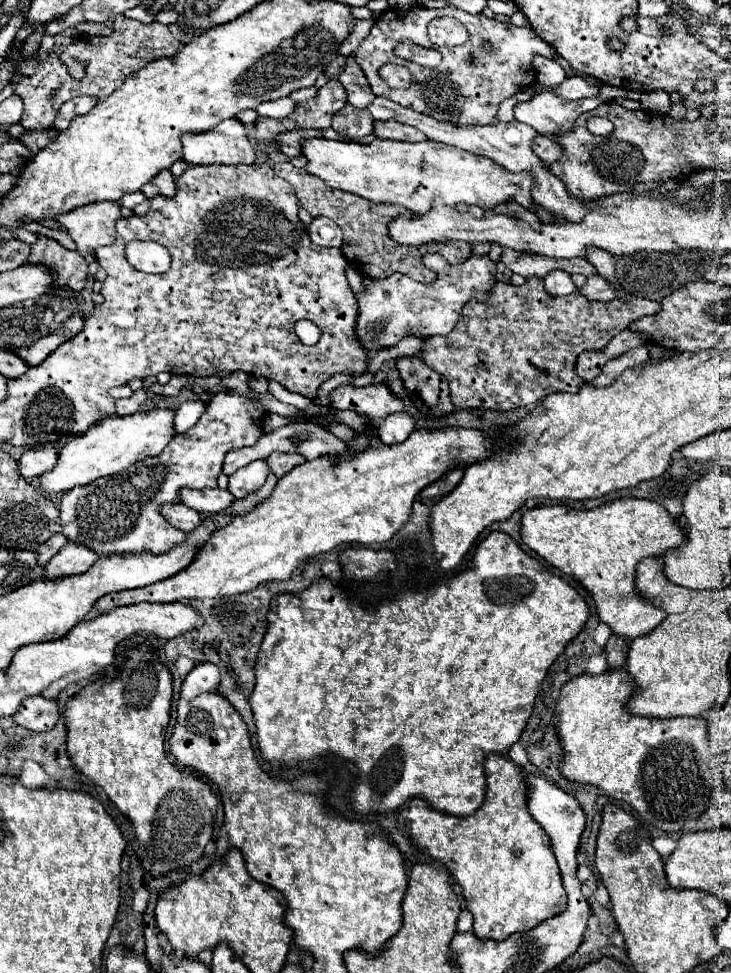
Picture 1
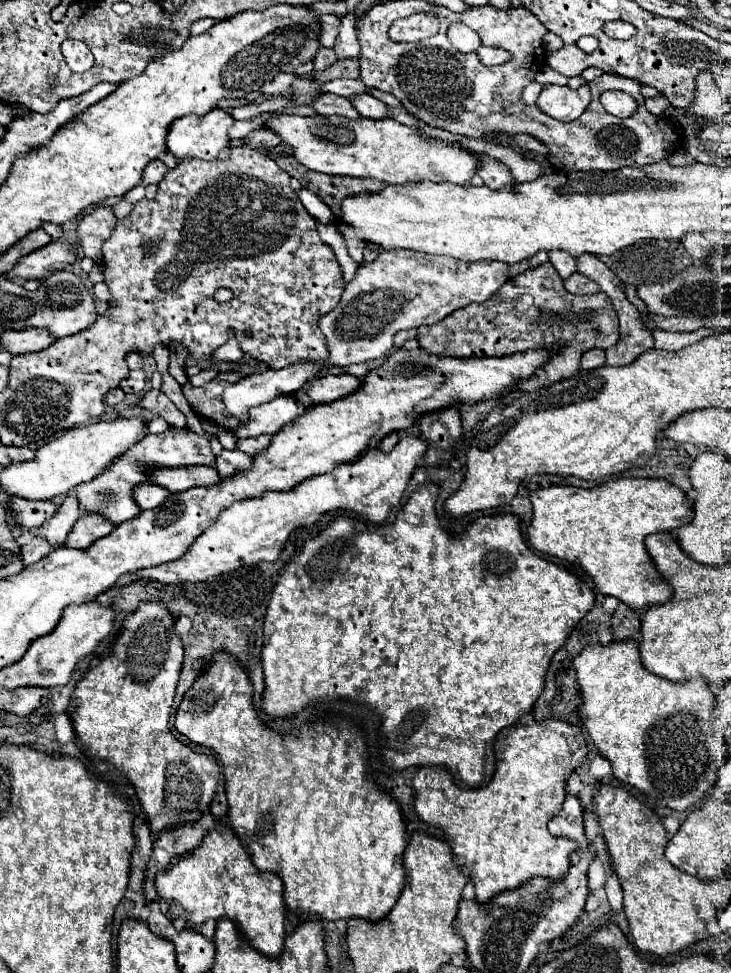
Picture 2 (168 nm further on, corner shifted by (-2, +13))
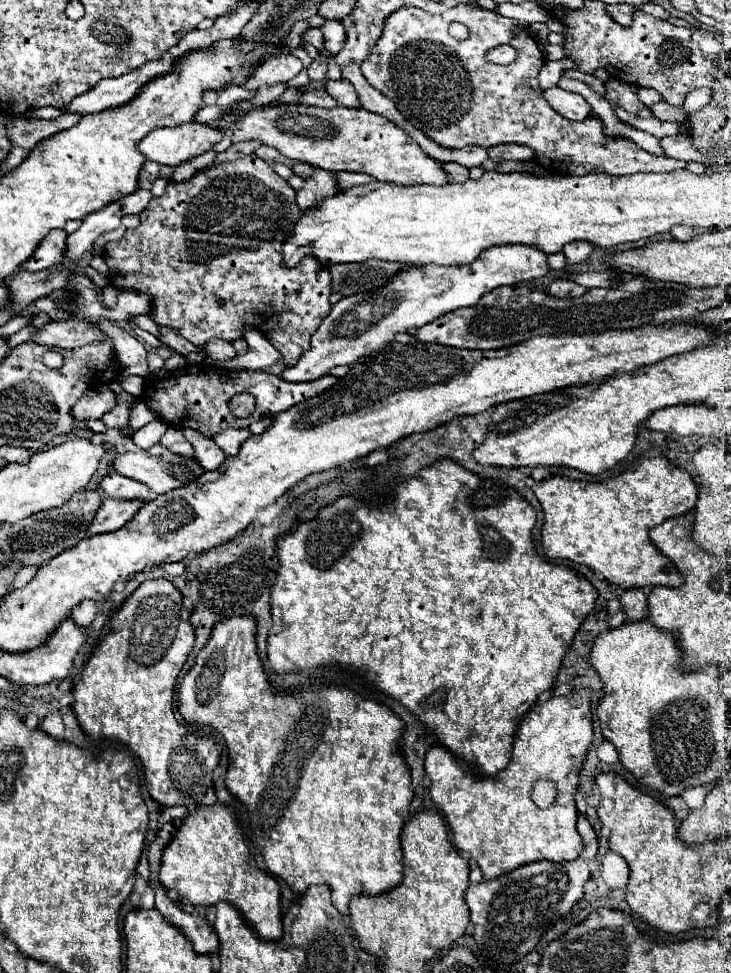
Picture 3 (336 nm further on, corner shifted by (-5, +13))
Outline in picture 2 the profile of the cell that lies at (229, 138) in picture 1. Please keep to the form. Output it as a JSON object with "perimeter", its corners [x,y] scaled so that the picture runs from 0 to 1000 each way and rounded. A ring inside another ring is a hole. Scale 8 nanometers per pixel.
{"perimeter":[[[293,111],[282,119],[257,117],[233,129],[227,152],[246,162],[295,164],[304,154],[315,152],[312,134],[323,123],[304,111]]]}

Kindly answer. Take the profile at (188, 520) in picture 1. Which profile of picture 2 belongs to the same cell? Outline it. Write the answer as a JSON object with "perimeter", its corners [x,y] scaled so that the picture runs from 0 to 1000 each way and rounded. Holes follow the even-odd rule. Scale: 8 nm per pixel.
{"perimeter":[[[197,497],[183,504],[183,512],[194,524],[222,520],[230,514],[230,510],[233,510],[233,506],[224,504],[222,499],[213,499],[213,497]]]}

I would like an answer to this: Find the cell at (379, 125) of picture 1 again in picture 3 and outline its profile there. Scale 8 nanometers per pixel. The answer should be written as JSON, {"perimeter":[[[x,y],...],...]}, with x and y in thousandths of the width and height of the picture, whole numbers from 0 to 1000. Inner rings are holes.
{"perimeter":[[[447,82],[447,97],[453,97],[453,101],[458,101],[464,109],[475,109],[475,111],[494,109],[486,90],[475,82]]]}

